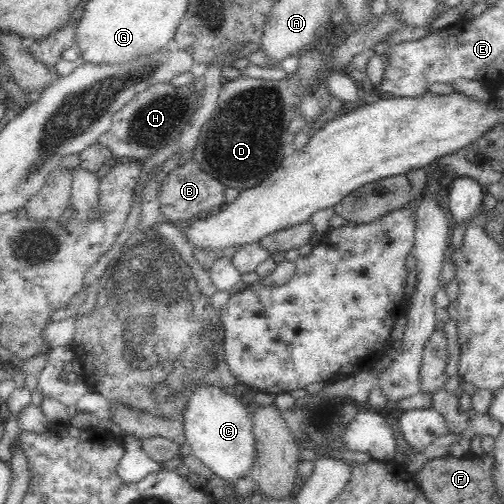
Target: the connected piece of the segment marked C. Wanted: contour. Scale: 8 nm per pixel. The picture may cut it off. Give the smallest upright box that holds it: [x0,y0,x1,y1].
[182,385,256,486]

